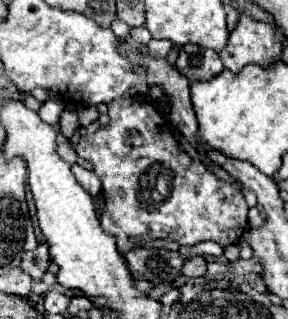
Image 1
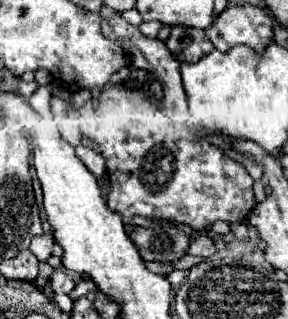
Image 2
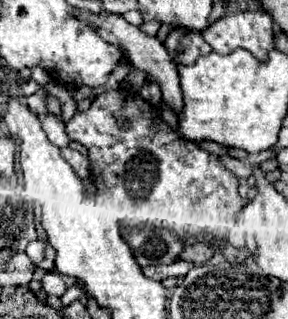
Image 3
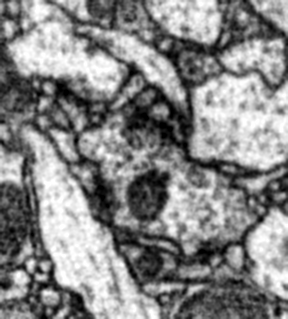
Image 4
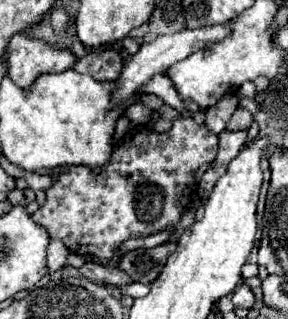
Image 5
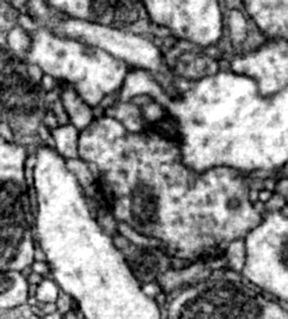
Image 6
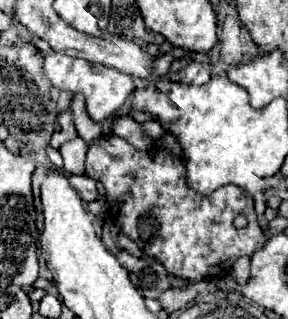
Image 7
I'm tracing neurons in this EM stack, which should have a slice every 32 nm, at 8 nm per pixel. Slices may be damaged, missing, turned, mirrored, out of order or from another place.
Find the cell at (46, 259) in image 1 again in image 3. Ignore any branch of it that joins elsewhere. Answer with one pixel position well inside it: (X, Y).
(36, 250)

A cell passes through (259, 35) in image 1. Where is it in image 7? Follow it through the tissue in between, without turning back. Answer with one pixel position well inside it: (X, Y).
(268, 77)

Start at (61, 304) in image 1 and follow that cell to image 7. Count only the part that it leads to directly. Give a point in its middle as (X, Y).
(50, 308)

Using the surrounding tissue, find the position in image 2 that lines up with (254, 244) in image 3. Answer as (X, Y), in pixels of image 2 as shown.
(259, 240)

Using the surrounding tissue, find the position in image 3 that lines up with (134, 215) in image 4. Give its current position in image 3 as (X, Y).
(125, 200)

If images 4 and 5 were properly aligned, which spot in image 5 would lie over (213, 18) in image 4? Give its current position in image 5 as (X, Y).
(85, 18)

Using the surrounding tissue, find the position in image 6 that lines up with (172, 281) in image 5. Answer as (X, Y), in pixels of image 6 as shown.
(119, 279)

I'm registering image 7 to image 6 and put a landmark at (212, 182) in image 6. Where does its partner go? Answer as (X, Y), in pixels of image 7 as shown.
(218, 200)

